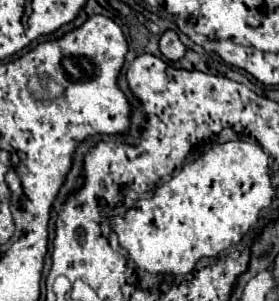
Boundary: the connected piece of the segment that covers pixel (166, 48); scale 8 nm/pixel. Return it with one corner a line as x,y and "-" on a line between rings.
166,31
162,37
160,37
160,51
166,59
170,61
180,61
186,53
186,47
180,43
178,35
174,31

